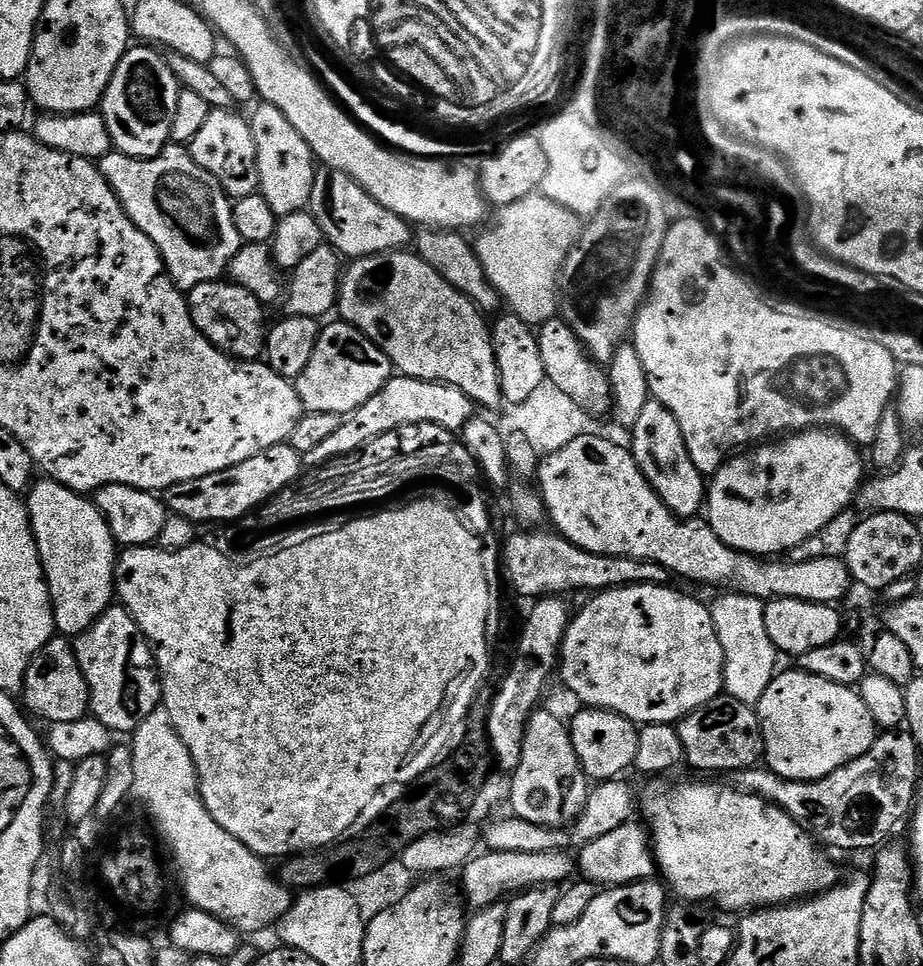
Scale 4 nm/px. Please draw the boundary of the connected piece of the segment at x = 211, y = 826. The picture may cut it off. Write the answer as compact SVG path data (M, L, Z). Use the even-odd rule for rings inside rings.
M164 707L157 708L150 714L150 718L136 727L130 745L134 758L134 786L131 795L140 799L145 810L157 820L156 828L172 851L172 860L184 883L184 896L192 903L189 905L197 912L205 912L226 922L241 934L260 932L263 928L276 926L293 904L293 889L286 887L264 865L267 864L265 857L251 852L245 844L238 842L238 838L234 838L234 834L222 830L222 826L214 822L210 810L206 810L204 799L200 797L200 779L196 776L194 758L190 758L186 742L178 738L170 722L170 714Z

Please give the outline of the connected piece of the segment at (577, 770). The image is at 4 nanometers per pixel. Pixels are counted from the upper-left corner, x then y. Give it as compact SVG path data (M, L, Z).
M533 712L524 729L520 765L511 773L510 779L515 815L538 826L562 828L571 825L588 800L590 781L578 762L569 725L565 721L563 724L552 712Z

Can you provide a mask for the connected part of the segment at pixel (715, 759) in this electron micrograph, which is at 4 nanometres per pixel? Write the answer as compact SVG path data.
M721 694L708 704L703 704L678 724L687 767L704 772L700 774L731 774L742 772L745 768L757 767L764 754L764 735L760 729L760 722L753 705L738 702L727 694Z

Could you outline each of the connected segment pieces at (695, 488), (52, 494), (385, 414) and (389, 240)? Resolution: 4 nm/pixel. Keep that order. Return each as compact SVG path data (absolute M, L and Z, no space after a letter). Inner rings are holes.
M650 398L642 409L638 422L634 422L630 429L630 436L632 457L636 459L637 466L658 494L660 501L678 517L699 517L706 504L706 476L698 470L698 466L694 466L686 450L678 418L674 418L674 414L670 414L670 410L662 406L662 402Z
M37 479L26 493L26 503L32 533L36 536L38 554L42 558L44 577L48 579L56 631L61 636L75 638L83 634L106 609L113 607L118 559L116 539L113 538L110 526L98 505L87 495L62 486L57 480Z
M399 374L393 375L391 380L374 394L362 406L358 406L354 411L343 417L334 434L323 439L321 443L302 456L302 464L305 469L311 470L321 467L331 461L339 460L361 451L363 444L368 444L371 440L376 440L379 436L384 436L387 432L399 433L407 424L419 426L421 424L437 424L446 431L453 434L459 433L466 426L466 422L474 415L474 405L471 398L462 394L449 384L435 384L429 380L419 380Z
M321 167L317 171L308 210L318 222L325 241L350 260L401 251L411 243L414 236L407 221L386 210L346 173L334 171L332 168Z

